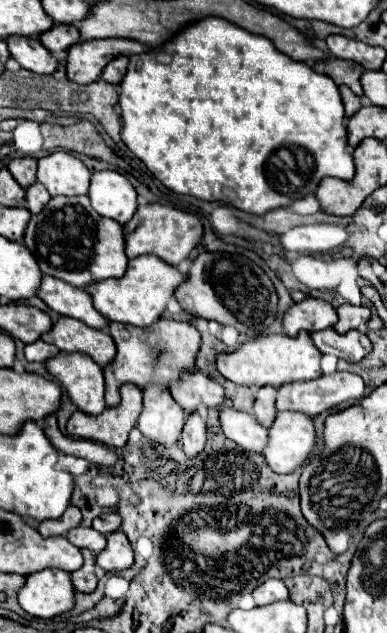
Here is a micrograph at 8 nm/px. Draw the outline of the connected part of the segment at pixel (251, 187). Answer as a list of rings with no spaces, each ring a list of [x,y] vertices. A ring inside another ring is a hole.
[[[206,18],[196,20],[194,24],[188,24],[188,28],[182,28],[178,36],[170,38],[166,44],[162,44],[156,50],[130,56],[130,64],[126,70],[126,76],[120,82],[120,116],[122,116],[122,140],[132,150],[134,156],[138,156],[146,168],[172,192],[178,194],[190,194],[202,200],[218,200],[224,204],[230,204],[234,208],[252,212],[252,214],[264,214],[272,208],[284,206],[292,200],[304,198],[314,194],[318,182],[324,176],[334,176],[340,180],[350,180],[354,176],[354,162],[352,154],[346,150],[346,122],[344,122],[344,106],[340,100],[338,86],[328,76],[322,76],[314,72],[308,64],[290,60],[290,56],[278,52],[270,40],[264,36],[254,36],[246,32],[244,28],[238,28],[236,24],[230,24],[228,20],[218,18]],[[164,58],[170,58],[168,64],[162,64]]]

